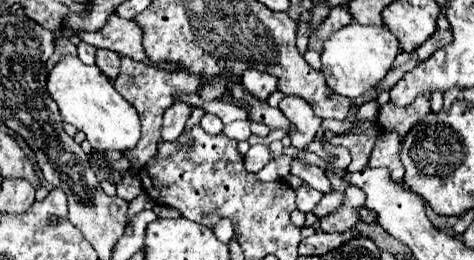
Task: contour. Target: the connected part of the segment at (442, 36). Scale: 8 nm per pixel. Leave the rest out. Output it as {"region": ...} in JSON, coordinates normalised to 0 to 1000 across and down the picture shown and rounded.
{"region":[[[922,115],[922,123],[918,123],[892,177],[880,185],[880,215],[884,215],[884,231],[901,231],[918,192],[935,185],[935,177],[947,169],[951,154],[956,154],[951,115]]]}

